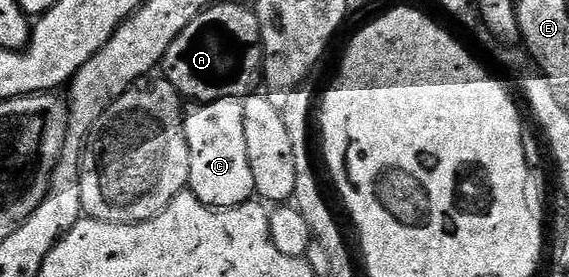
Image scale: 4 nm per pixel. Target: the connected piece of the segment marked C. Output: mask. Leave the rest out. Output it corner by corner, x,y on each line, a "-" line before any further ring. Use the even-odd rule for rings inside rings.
241,99
193,103
184,108
183,118
189,146
188,190
203,205
214,209
250,202
255,195
255,177
251,177
251,161
247,161

